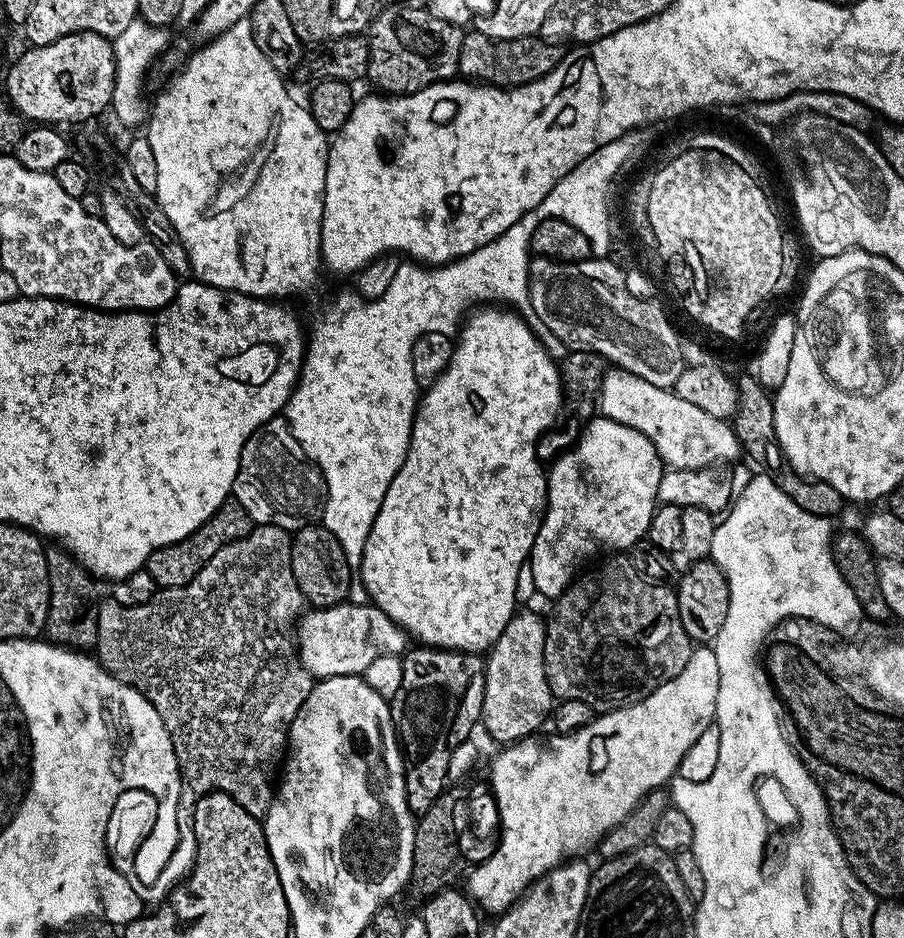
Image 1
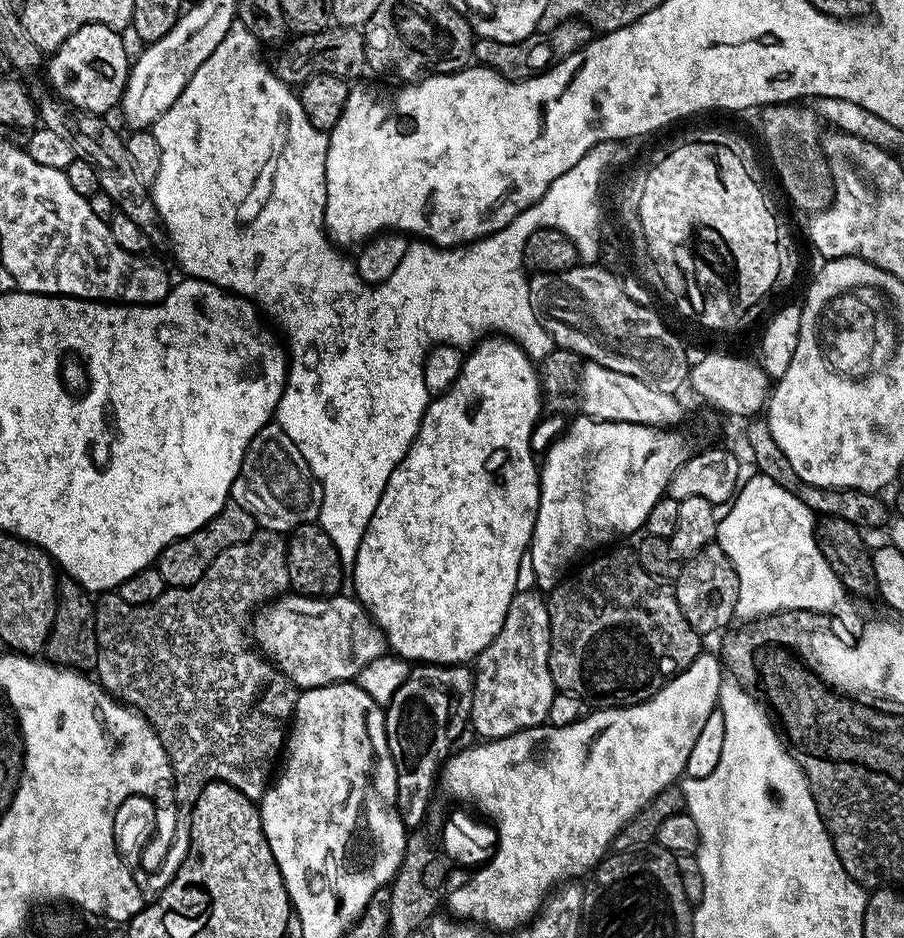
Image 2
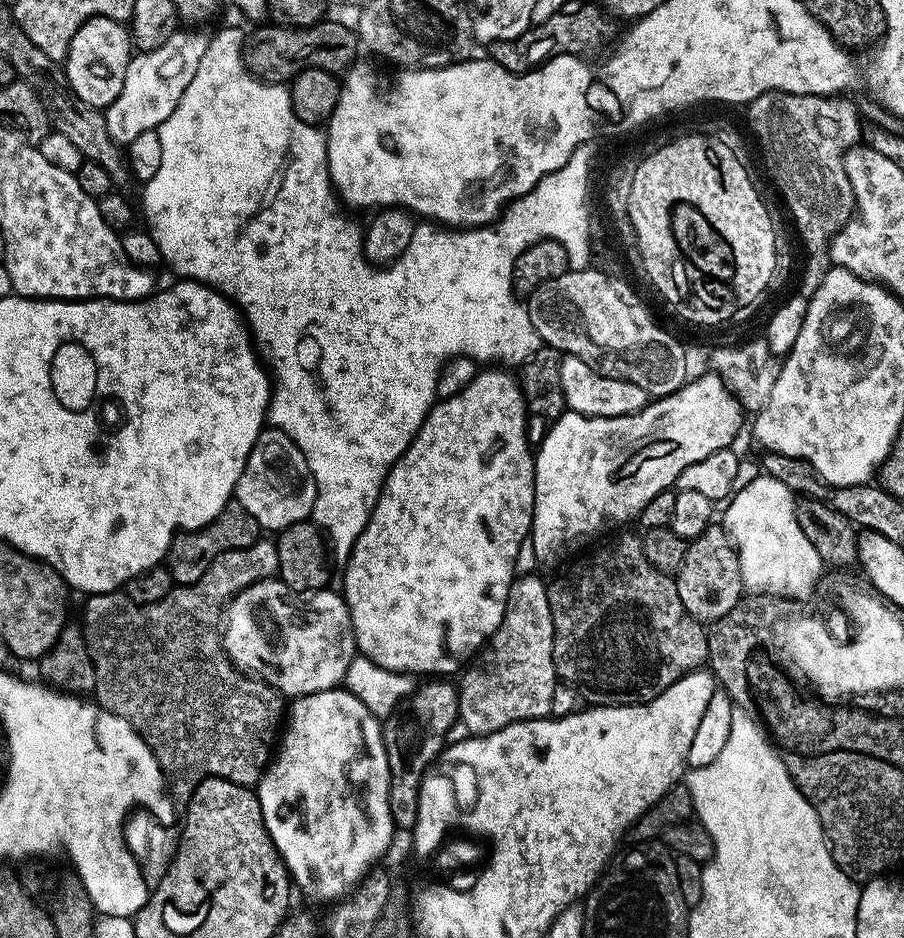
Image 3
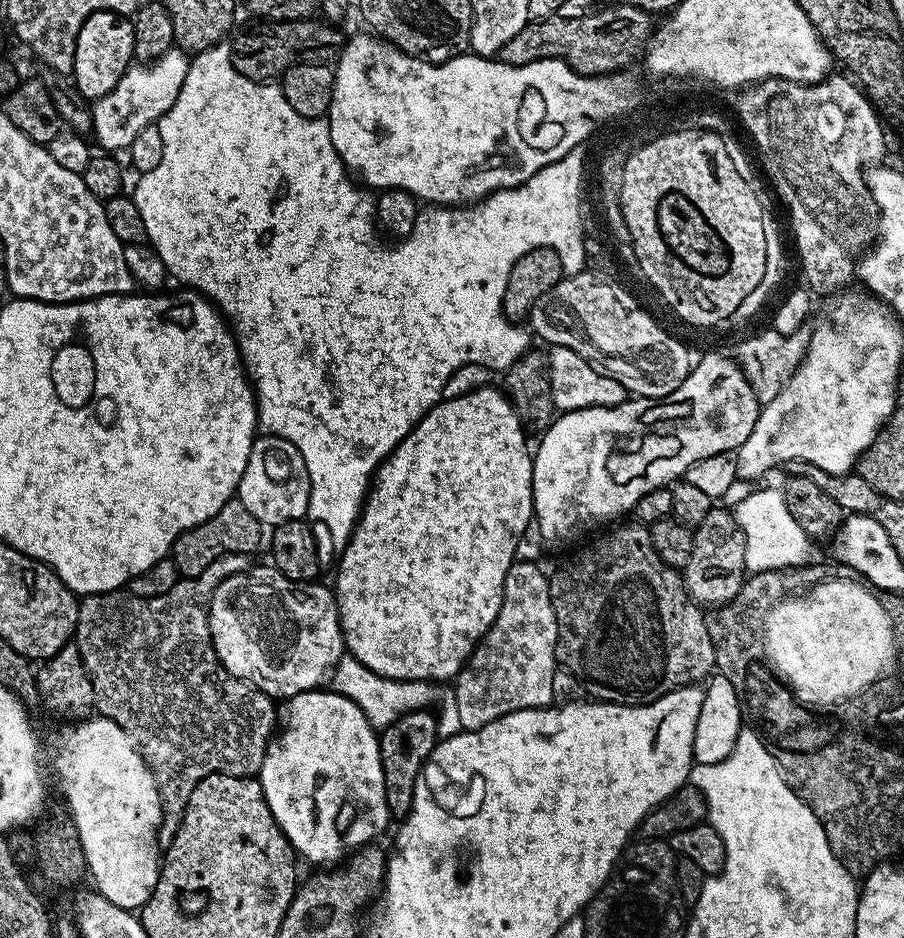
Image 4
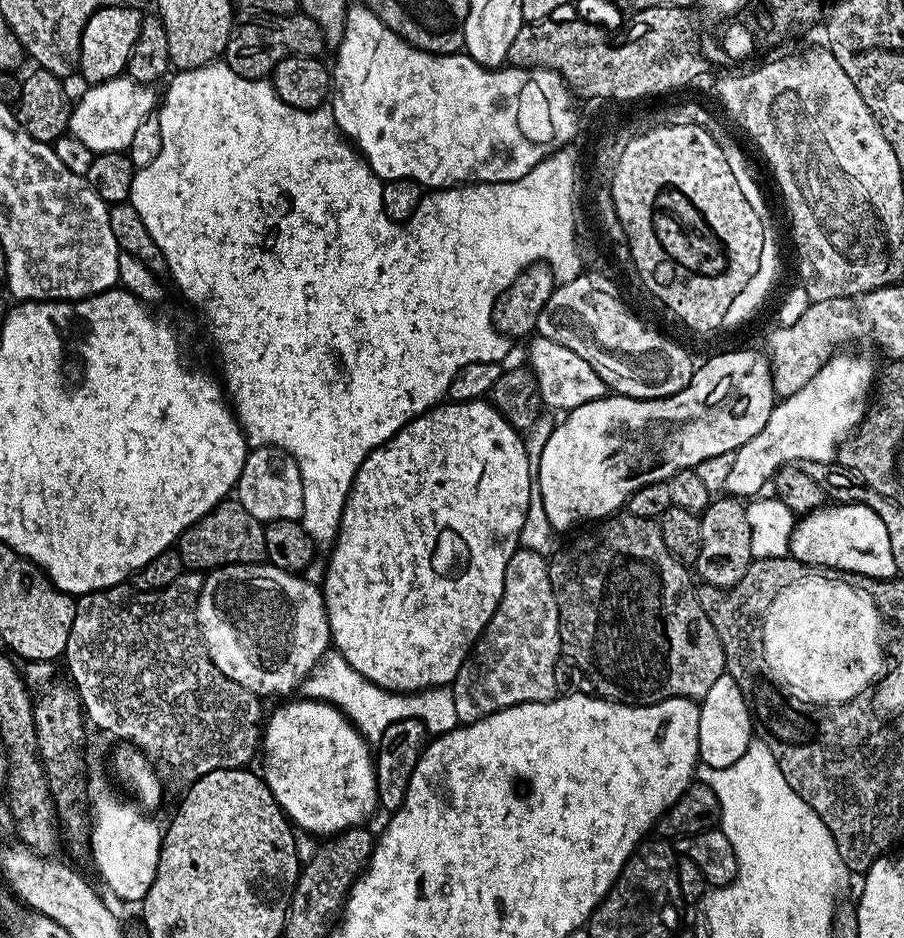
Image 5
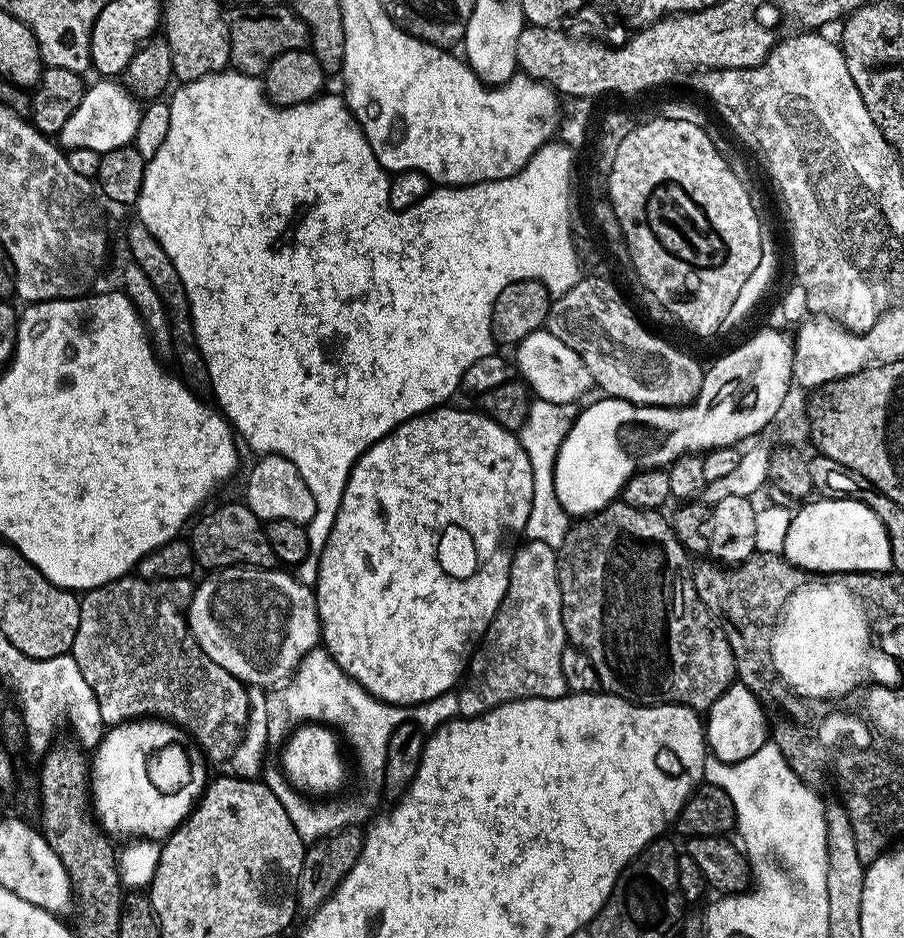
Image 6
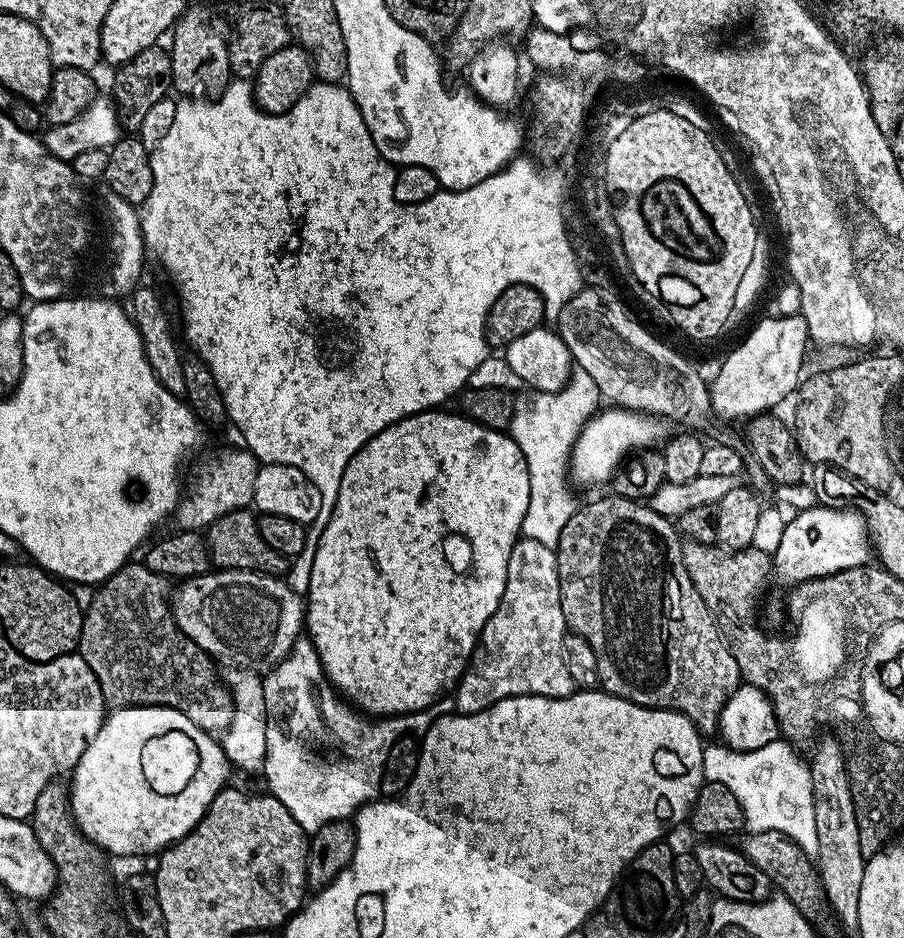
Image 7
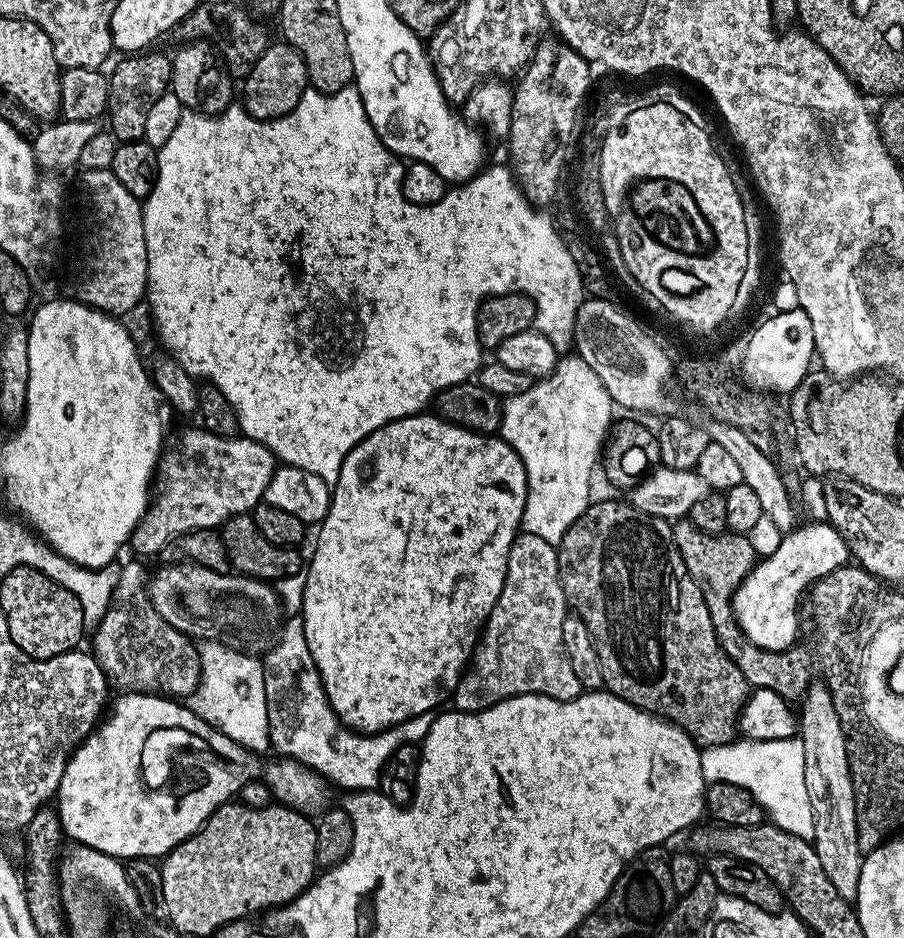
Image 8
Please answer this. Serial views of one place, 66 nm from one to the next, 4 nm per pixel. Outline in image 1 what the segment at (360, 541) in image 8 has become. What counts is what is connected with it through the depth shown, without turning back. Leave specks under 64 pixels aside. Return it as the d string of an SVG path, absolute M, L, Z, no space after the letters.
M484 306L473 311L463 321L454 340L452 357L446 370L434 383L427 385L416 405L416 417L412 423L412 437L406 458L390 486L382 506L373 515L374 526L366 538L362 562L358 566L358 580L364 583L368 591L367 599L380 608L412 636L421 645L430 648L451 648L457 652L487 653L492 643L500 637L510 618L518 611L515 600L515 586L518 585L519 567L529 559L540 521L544 518L544 509L548 507L548 478L545 465L540 465L536 457L536 439L556 420L562 401L562 381L560 369L553 353L544 349L544 341L532 333L532 328L519 316L519 311L509 310L504 306Z

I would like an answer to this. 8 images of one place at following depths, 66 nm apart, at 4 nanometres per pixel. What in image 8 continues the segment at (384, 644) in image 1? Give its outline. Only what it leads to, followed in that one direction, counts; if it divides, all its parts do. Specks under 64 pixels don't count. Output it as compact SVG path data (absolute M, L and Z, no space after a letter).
M178 560L153 571L148 581L148 597L154 610L158 610L174 630L197 641L213 640L240 652L267 652L282 627L280 595L271 583L228 570L204 568L192 561Z

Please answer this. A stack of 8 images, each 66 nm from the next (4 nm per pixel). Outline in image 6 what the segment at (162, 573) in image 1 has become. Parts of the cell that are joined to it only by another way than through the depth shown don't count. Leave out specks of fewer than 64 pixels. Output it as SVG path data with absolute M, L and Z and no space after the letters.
M243 502L220 504L213 512L207 512L205 511L191 525L192 536L187 537L187 542L192 548L192 556L201 569L203 567L208 568L204 570L241 566L270 569L277 567L278 561L274 549L270 546L263 527L258 523L255 514L248 509L247 504Z

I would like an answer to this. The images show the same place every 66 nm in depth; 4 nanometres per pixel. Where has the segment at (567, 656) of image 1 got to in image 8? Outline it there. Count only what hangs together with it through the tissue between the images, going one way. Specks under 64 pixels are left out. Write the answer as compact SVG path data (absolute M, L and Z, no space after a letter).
M600 500L566 530L558 555L560 585L571 611L586 622L602 666L604 688L618 698L652 712L684 730L701 749L731 744L738 736L738 717L750 687L742 671L722 650L706 610L704 592L682 562L672 540L672 524L620 500Z

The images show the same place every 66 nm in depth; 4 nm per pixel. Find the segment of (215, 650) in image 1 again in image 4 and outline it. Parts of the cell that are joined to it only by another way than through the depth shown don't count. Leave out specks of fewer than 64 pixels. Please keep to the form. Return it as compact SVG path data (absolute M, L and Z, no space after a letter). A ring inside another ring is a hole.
M230 552L227 556L215 560L210 566L206 566L206 570L202 570L200 576L181 578L174 586L174 590L166 590L166 594L158 594L158 598L138 598L131 596L127 590L117 590L115 592L94 592L91 596L83 597L80 600L74 643L76 649L80 652L80 658L92 683L94 698L96 699L95 711L99 715L105 716L107 720L113 720L118 726L122 726L122 730L128 732L129 736L136 741L136 747L144 753L144 760L148 764L149 770L152 771L152 776L156 780L156 789L160 795L164 819L160 826L159 835L164 838L171 838L178 830L178 826L182 822L182 814L186 810L186 802L190 802L190 794L194 790L194 786L198 786L198 782L202 782L202 778L206 778L215 772L221 772L227 776L250 777L255 777L259 773L268 749L268 741L272 739L278 723L277 701L273 697L267 696L265 692L246 690L241 681L235 678L230 679L228 671L220 665L220 659L216 656L216 651L212 645L212 635L208 629L208 600L214 594L214 590L227 576L232 576L235 572L247 572L249 567L248 556ZM226 682L229 683L229 692L220 692Z

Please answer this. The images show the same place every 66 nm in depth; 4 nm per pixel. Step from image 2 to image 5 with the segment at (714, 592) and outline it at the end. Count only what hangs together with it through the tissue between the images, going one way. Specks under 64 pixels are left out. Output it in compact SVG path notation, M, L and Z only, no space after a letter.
M720 496L713 499L701 513L699 554L694 570L705 584L729 589L737 584L754 557L750 550L750 522L745 503L737 497Z

